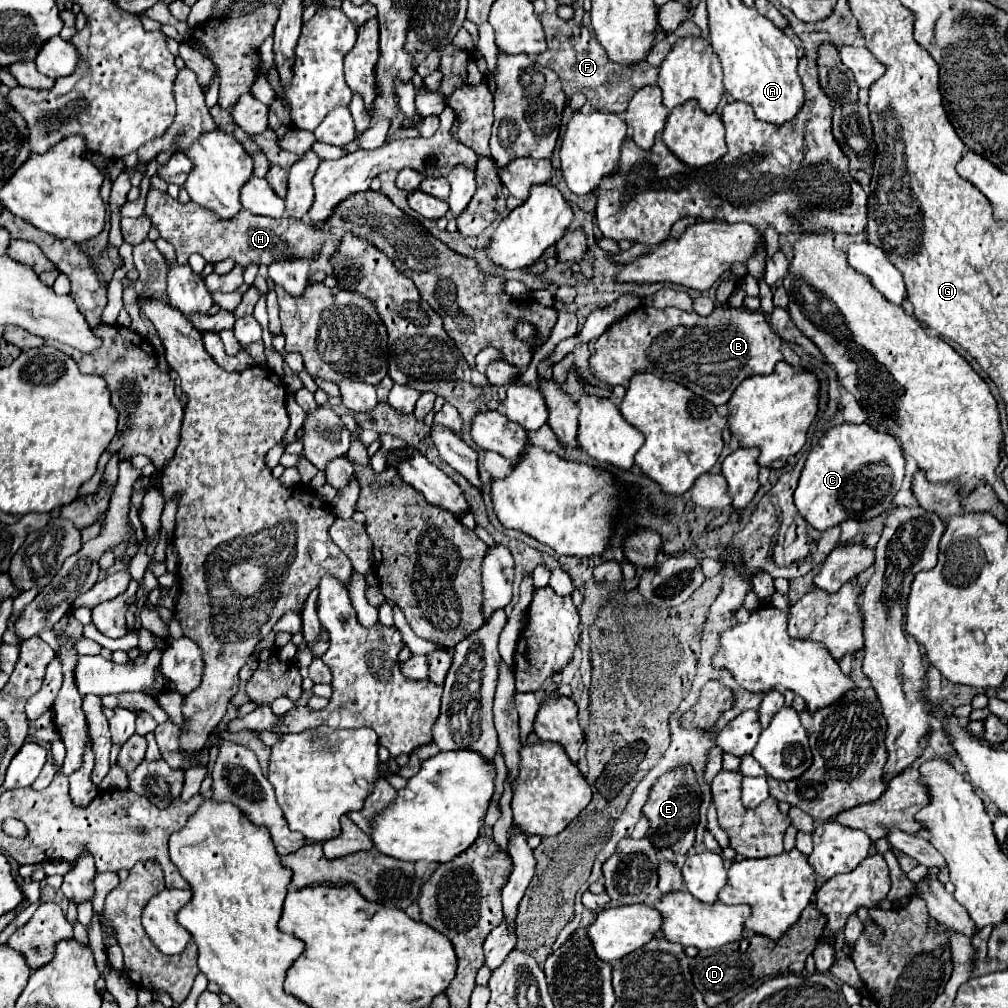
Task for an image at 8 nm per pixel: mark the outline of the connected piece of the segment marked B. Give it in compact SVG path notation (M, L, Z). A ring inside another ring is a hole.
M638 306L628 316L622 316L616 320L594 344L594 354L590 356L590 372L596 380L608 384L608 386L624 386L628 388L628 382L638 372L650 372L662 380L674 380L698 396L710 400L714 406L726 404L736 390L736 386L752 376L752 374L770 374L774 370L774 364L782 360L780 354L780 336L772 332L768 320L760 310L740 310L740 308L726 308L716 306L716 310L710 316L700 316L696 312L684 312L678 308L652 308L652 306Z

